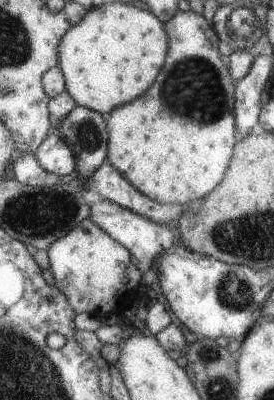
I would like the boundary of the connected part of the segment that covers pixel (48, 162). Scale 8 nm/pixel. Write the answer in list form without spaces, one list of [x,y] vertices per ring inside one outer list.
[[[56,132],[48,133],[36,148],[33,156],[45,172],[59,176],[75,171],[73,153]]]

